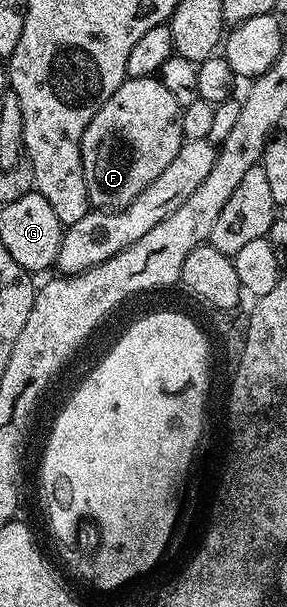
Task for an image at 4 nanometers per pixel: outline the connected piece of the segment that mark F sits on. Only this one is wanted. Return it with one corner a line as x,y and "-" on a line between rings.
158,76
130,78
109,95
81,139
85,187
95,209
110,211
131,205
173,163
184,143
180,112
177,99
173,99

